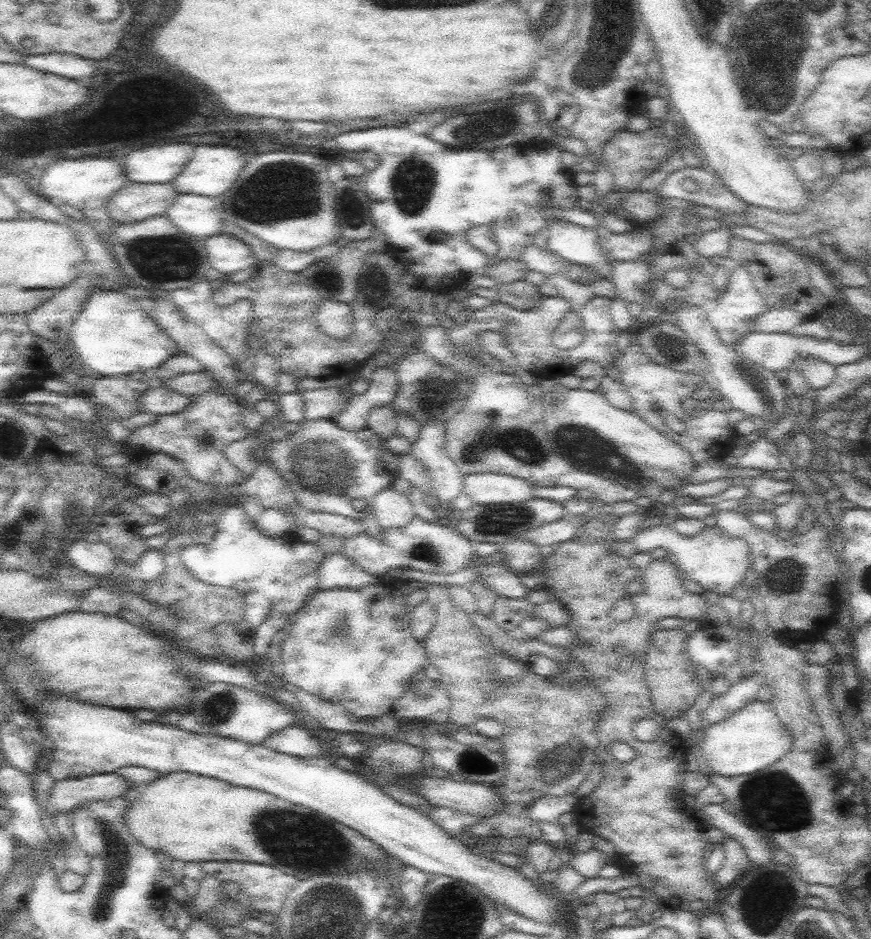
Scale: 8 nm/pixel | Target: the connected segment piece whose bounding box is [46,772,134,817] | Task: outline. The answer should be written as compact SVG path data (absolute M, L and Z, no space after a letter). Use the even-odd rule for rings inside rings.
M116 772L108 774L95 774L94 776L76 778L70 777L61 781L55 781L46 812L54 817L62 812L71 814L88 802L98 800L118 800L134 785L118 775Z

